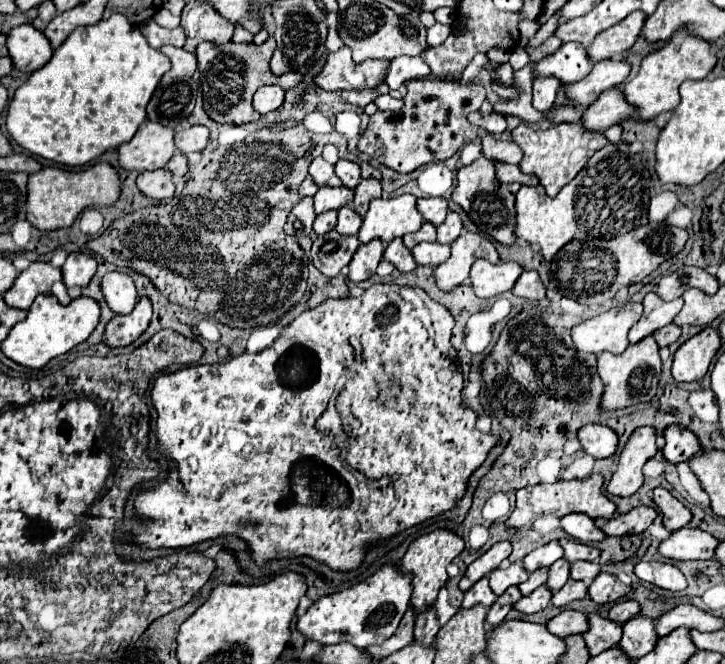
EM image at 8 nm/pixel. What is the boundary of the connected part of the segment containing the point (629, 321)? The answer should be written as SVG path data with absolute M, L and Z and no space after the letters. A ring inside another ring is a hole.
M626 302L600 316L576 324L570 334L576 350L580 352L624 352L628 348L628 330L640 320L642 304Z

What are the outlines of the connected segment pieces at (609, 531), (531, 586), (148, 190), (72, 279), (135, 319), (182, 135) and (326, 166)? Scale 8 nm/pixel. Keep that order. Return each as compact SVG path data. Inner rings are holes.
M640 506L640 508L634 508L630 510L628 514L618 514L610 520L602 520L598 518L596 520L596 526L606 532L606 536L626 536L626 534L640 534L644 532L652 522L654 518L658 516L658 512L654 508L648 508L648 506Z
M538 568L536 572L530 574L530 578L528 578L526 582L522 582L522 584L518 586L518 590L522 592L522 596L528 596L528 594L534 592L538 586L546 584L546 580L548 580L548 568Z
M152 170L142 172L138 176L138 188L142 194L154 198L154 200L168 200L174 194L174 182L172 174L168 170Z
M84 252L68 254L66 264L62 268L64 284L68 288L72 288L72 286L80 286L80 288L88 286L92 276L94 276L94 272L96 272L96 266L98 264L96 264L96 260L90 254L84 254Z
M140 298L134 310L126 316L114 316L104 330L104 344L110 348L128 346L148 328L152 318L152 304L148 298Z
M190 126L188 130L176 132L176 148L182 154L190 152L202 152L208 144L208 128L206 126Z
M322 156L314 158L310 164L310 176L318 186L342 186L340 178L334 174L334 166Z

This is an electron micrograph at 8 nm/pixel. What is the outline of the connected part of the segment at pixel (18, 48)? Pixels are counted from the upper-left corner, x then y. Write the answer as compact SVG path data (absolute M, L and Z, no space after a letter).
M32 24L16 26L6 40L10 60L16 70L22 70L26 74L32 74L34 70L42 68L52 58L52 46L48 38L32 28Z

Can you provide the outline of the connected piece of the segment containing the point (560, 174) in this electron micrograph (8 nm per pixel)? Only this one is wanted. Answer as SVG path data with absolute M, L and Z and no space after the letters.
M520 124L518 128L512 130L512 140L522 148L524 158L518 164L524 174L534 174L538 176L540 184L544 186L548 196L556 196L562 186L566 186L574 176L586 166L590 156L604 148L608 140L600 132L584 132L580 124L554 124L552 128L540 130L540 128L530 128L526 124Z

